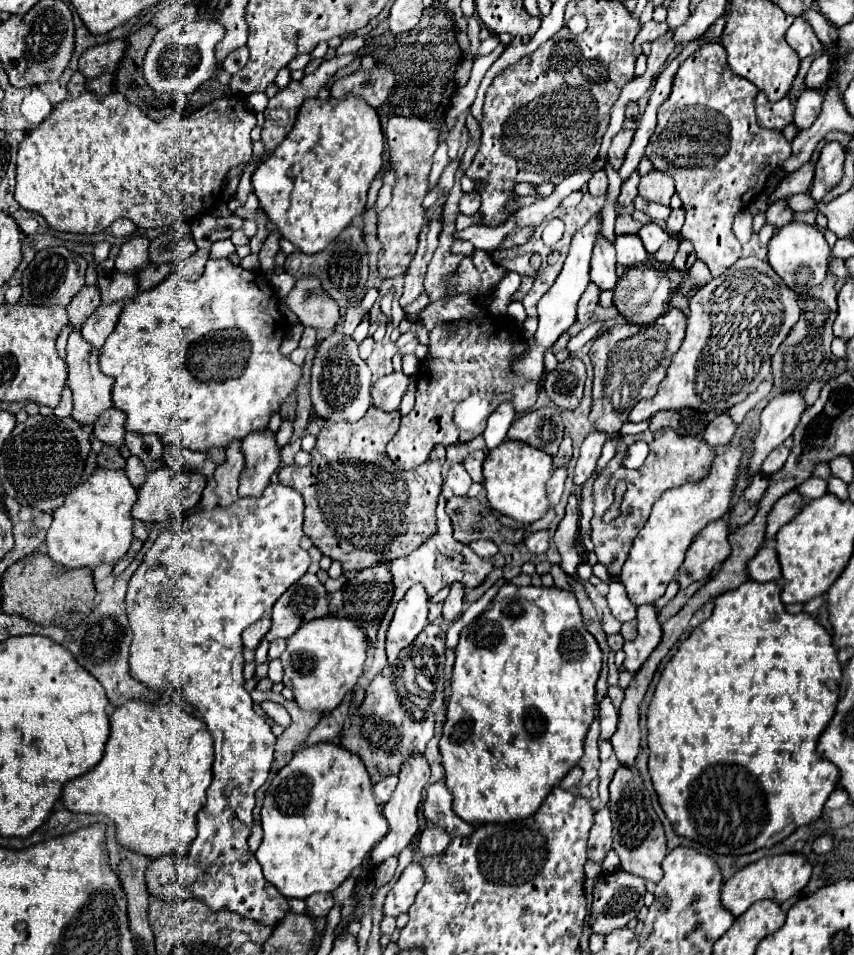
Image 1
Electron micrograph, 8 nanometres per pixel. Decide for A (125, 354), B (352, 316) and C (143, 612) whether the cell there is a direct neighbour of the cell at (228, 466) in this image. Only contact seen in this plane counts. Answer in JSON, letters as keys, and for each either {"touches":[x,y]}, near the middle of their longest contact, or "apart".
{"A":{"touches":[230,441]},"B":"apart","C":{"touches":[229,504]}}

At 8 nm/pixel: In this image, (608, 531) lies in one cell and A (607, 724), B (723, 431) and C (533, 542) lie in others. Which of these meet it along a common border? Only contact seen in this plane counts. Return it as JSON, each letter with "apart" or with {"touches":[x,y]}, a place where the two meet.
{"A":"apart","B":{"touches":[707,444]},"C":"apart"}

